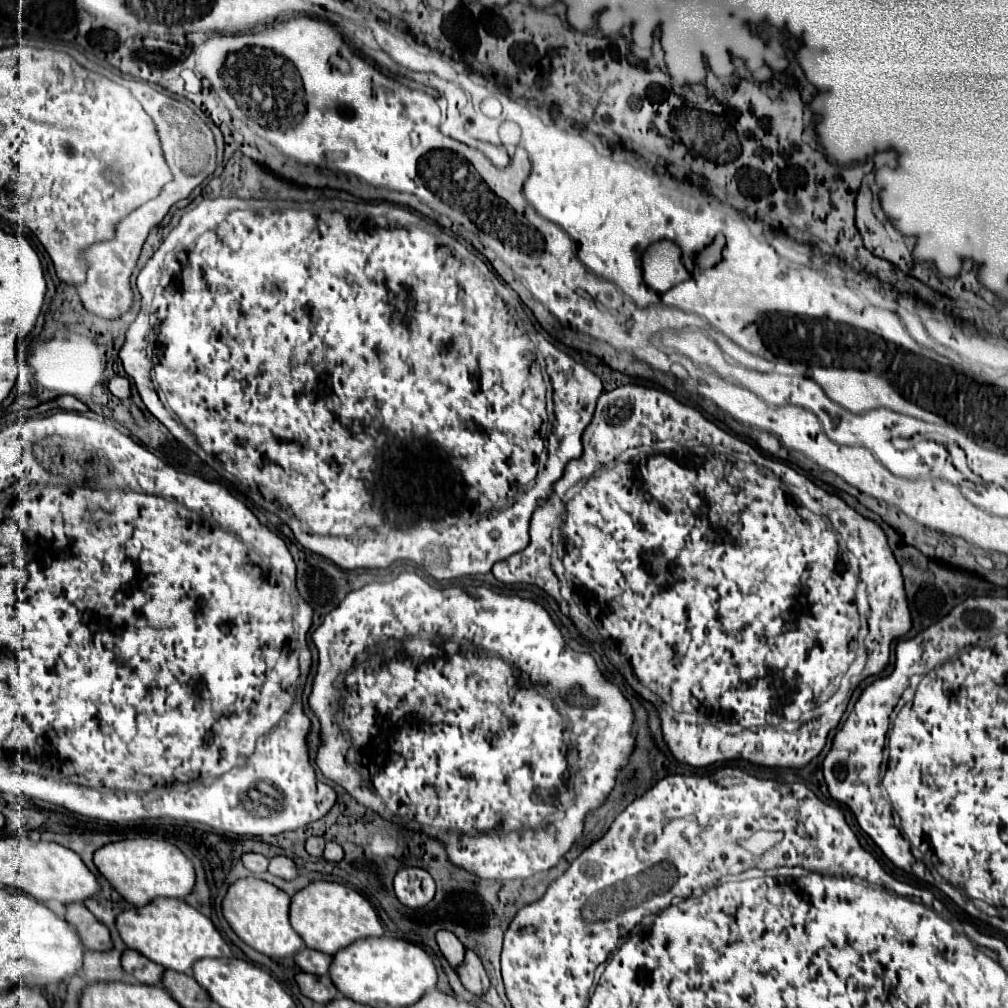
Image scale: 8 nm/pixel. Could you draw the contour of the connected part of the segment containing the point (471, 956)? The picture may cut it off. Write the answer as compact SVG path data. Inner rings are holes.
M467 951L465 955L465 963L457 969L457 975L461 979L461 983L465 985L467 991L471 991L473 995L481 997L483 993L489 991L489 977L481 965L481 961L477 959L477 955L473 951Z

